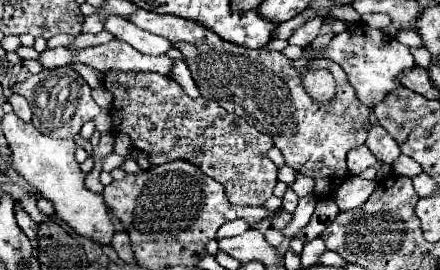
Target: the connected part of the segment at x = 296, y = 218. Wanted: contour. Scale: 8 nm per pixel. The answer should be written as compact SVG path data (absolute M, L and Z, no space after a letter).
M309 194L305 198L299 198L299 206L293 212L293 222L283 230L283 234L287 236L287 240L283 240L285 246L289 246L289 238L295 236L309 222L309 218L311 218L311 214L315 210L315 202L317 202L317 196L313 196L313 194Z

